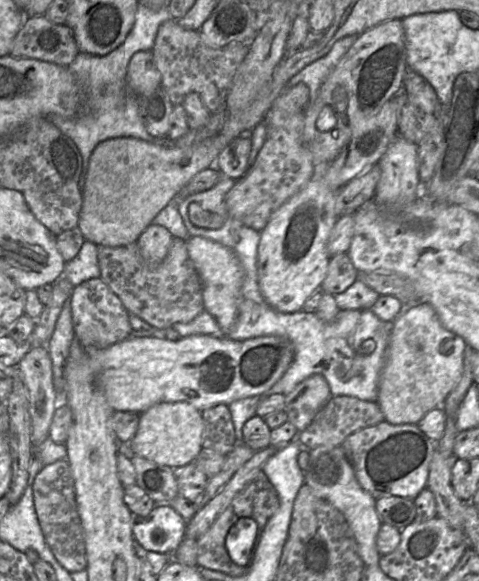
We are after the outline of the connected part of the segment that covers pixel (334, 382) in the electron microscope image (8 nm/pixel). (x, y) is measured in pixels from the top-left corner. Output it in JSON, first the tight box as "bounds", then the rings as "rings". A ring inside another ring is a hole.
{"bounds":[172,173,393,443],"rings":[[[220,173],[217,184],[209,190],[188,195],[179,200],[177,208],[187,228],[189,237],[200,236],[219,243],[235,252],[245,272],[241,297],[234,327],[227,332],[217,324],[207,311],[201,312],[188,323],[176,323],[172,326],[181,338],[192,335],[207,335],[217,339],[244,341],[262,336],[279,336],[289,340],[294,347],[294,359],[284,375],[265,393],[236,400],[228,405],[231,413],[237,443],[243,442],[243,426],[256,415],[258,404],[273,394],[287,395],[300,382],[308,377],[320,374],[329,384],[332,397],[352,396],[364,401],[376,402],[380,374],[385,362],[388,342],[393,322],[379,319],[371,309],[340,310],[331,322],[324,322],[315,313],[302,311],[282,313],[272,308],[262,296],[257,277],[258,246],[260,232],[243,225],[229,216],[225,205],[225,196],[235,185],[235,180]],[[191,204],[198,204],[203,210],[221,215],[225,219],[220,229],[197,227],[189,218]]]}

